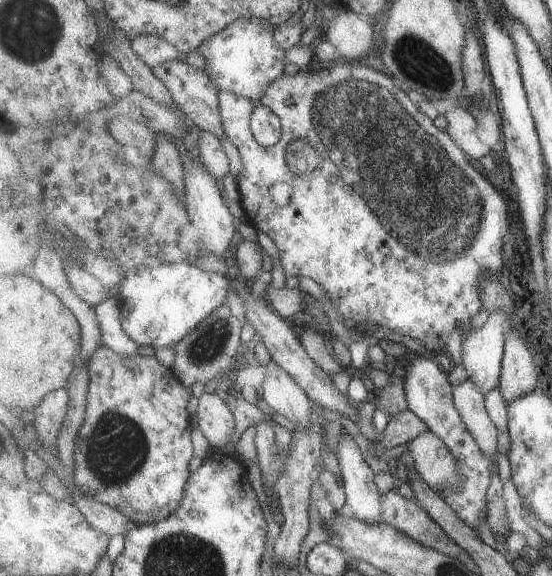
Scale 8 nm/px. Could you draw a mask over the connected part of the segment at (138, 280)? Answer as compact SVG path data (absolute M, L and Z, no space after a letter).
M167 263L156 267L141 265L124 279L117 293L121 301L123 330L138 345L174 349L190 330L226 303L230 282L226 272L203 272L189 263Z

